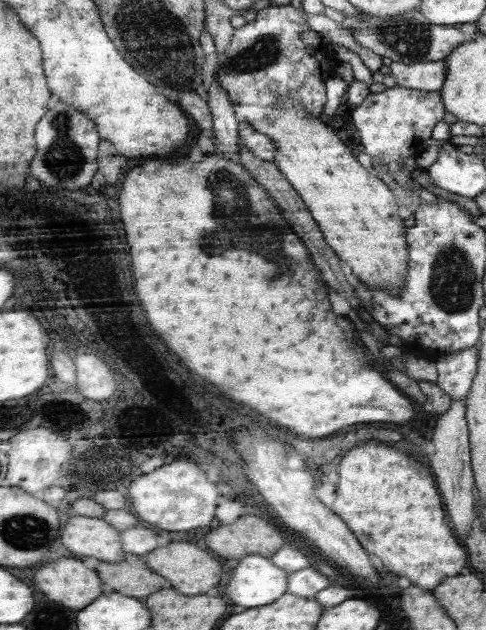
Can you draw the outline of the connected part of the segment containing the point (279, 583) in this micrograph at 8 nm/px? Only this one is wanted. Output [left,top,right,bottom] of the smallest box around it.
[226,557,290,608]

